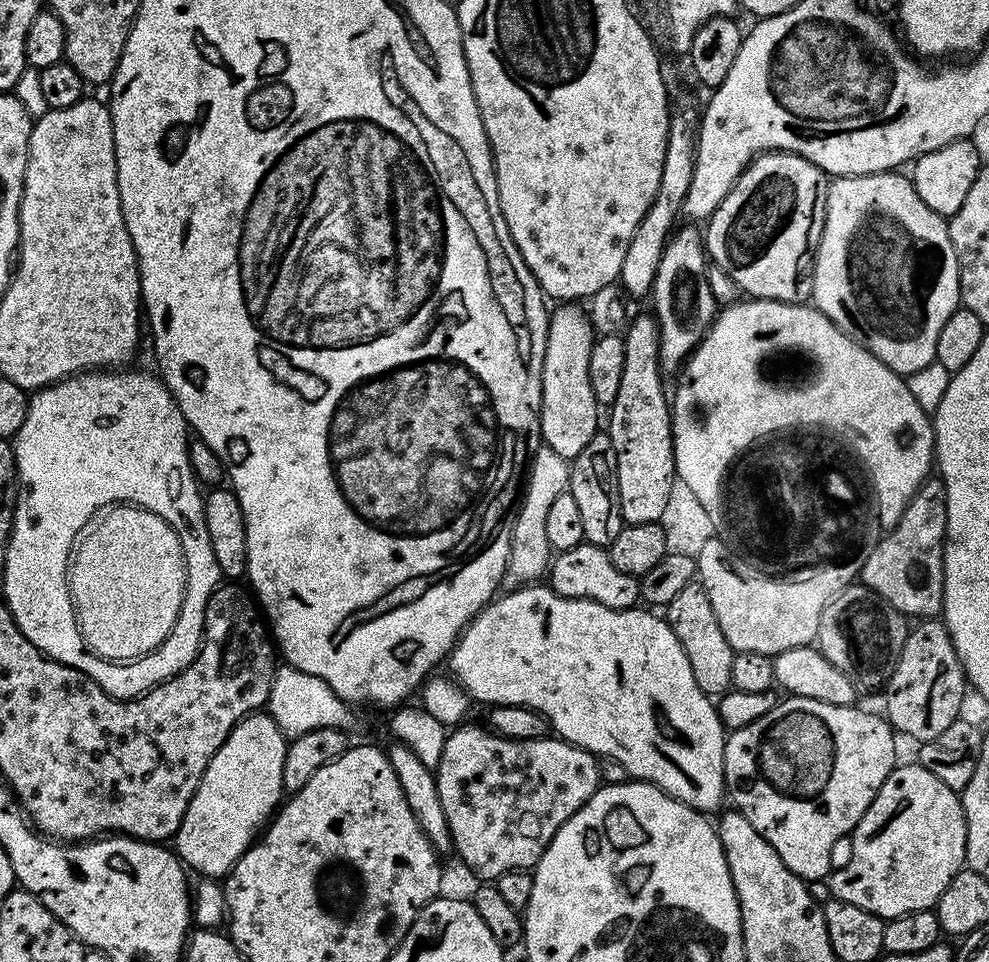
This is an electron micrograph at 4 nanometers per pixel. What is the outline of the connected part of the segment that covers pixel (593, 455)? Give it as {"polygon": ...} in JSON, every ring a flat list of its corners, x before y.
{"polygon":[[598,430,594,438,586,442,582,454,571,461,568,491,574,494,582,514,582,523,586,530,585,541,607,549,626,527,618,498,618,458,614,454,614,442,607,431]]}

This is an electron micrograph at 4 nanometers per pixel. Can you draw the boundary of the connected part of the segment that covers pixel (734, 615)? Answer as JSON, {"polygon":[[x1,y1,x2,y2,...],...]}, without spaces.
{"polygon":[[719,538,708,539,694,559,698,583,710,598,710,606,714,606,714,614,718,617,718,626,722,626,722,634,726,634,726,642,730,642,732,651,757,652,773,658,791,648,811,645,816,639,822,610,826,610,831,600,857,579,852,574,854,567,848,567,820,573,816,579,803,584,765,583,764,574,757,574,747,581,737,578,730,570,724,543]]}

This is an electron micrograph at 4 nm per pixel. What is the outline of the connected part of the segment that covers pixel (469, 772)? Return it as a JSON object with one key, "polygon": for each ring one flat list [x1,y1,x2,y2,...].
{"polygon":[[465,723,463,726,456,726,451,729,446,738,446,746,442,746,442,762,434,769,436,773,436,785,438,786,438,798,442,798,442,810,446,810,446,822,450,826,452,835,452,846,457,857,462,862,473,868,474,874,484,882,494,882,502,874,510,870,532,870,536,863,542,858,546,846,558,834,558,830,570,819,579,808,584,805,596,789,601,787,600,765,597,757,585,748,579,748,568,744,559,738,545,738,543,740,508,740,504,736,498,736,487,727,475,728,474,725]]}

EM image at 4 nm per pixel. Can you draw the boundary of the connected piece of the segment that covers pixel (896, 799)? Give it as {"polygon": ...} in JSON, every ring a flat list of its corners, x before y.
{"polygon":[[919,763,897,766,857,822,851,840,852,857,827,877,835,899,862,906,885,922,902,914,935,909,942,890,950,886,950,878,966,864,961,797]]}

